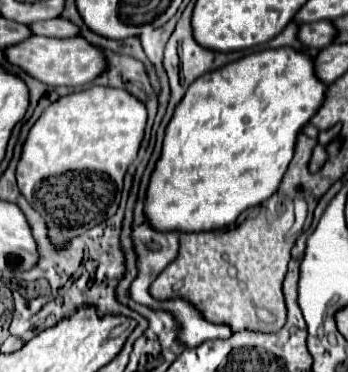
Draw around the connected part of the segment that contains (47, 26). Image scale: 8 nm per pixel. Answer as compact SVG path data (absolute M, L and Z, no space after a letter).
M61 17L53 19L53 21L37 21L37 23L29 25L29 29L33 35L49 35L49 37L59 37L59 39L79 35L79 29L71 21L61 19Z

